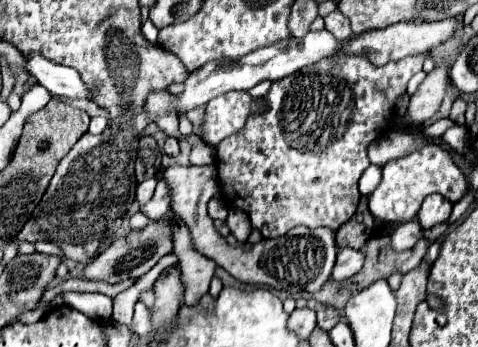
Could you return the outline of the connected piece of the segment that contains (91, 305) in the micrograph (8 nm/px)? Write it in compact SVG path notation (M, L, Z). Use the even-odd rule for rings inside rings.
M64 293L64 301L68 307L86 313L90 319L110 319L112 303L106 303L106 295L102 293Z

